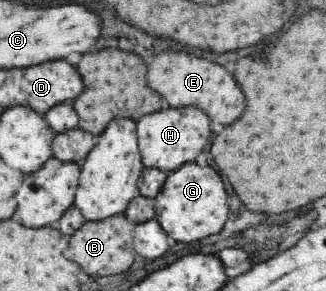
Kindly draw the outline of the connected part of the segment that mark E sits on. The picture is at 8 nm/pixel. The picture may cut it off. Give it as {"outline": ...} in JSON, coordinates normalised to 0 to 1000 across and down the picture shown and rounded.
{"outline":[[[494,179],[475,192],[475,206],[457,220],[457,247],[451,247],[451,275],[457,275],[457,296],[469,309],[488,316],[500,337],[512,337],[521,368],[574,368],[577,361],[595,361],[617,378],[629,378],[641,392],[641,405],[672,426],[715,426],[745,385],[752,385],[752,330],[739,316],[739,302],[727,296],[721,268],[709,247],[696,247],[684,227],[666,220],[666,234],[653,227],[647,241],[647,220],[629,213],[629,199],[617,199],[598,189],[598,199],[580,199],[580,192],[549,192],[543,179]]]}

